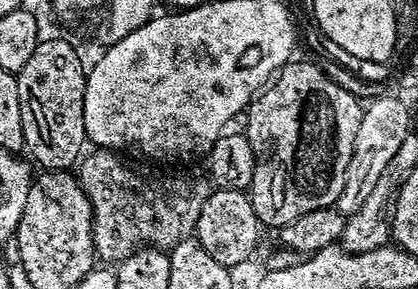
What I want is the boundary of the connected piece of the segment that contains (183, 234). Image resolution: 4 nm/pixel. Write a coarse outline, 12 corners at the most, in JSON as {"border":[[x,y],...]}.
{"border":[[99,148],[76,176],[94,252],[123,261],[197,230],[212,191],[194,177],[141,177]]}

